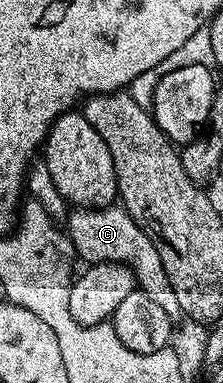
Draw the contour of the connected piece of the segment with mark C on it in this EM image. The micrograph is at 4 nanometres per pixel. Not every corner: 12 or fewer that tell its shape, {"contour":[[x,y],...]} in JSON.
{"contour":[[123,206],[67,216],[88,263],[125,263],[139,290],[181,314],[154,241]]}

